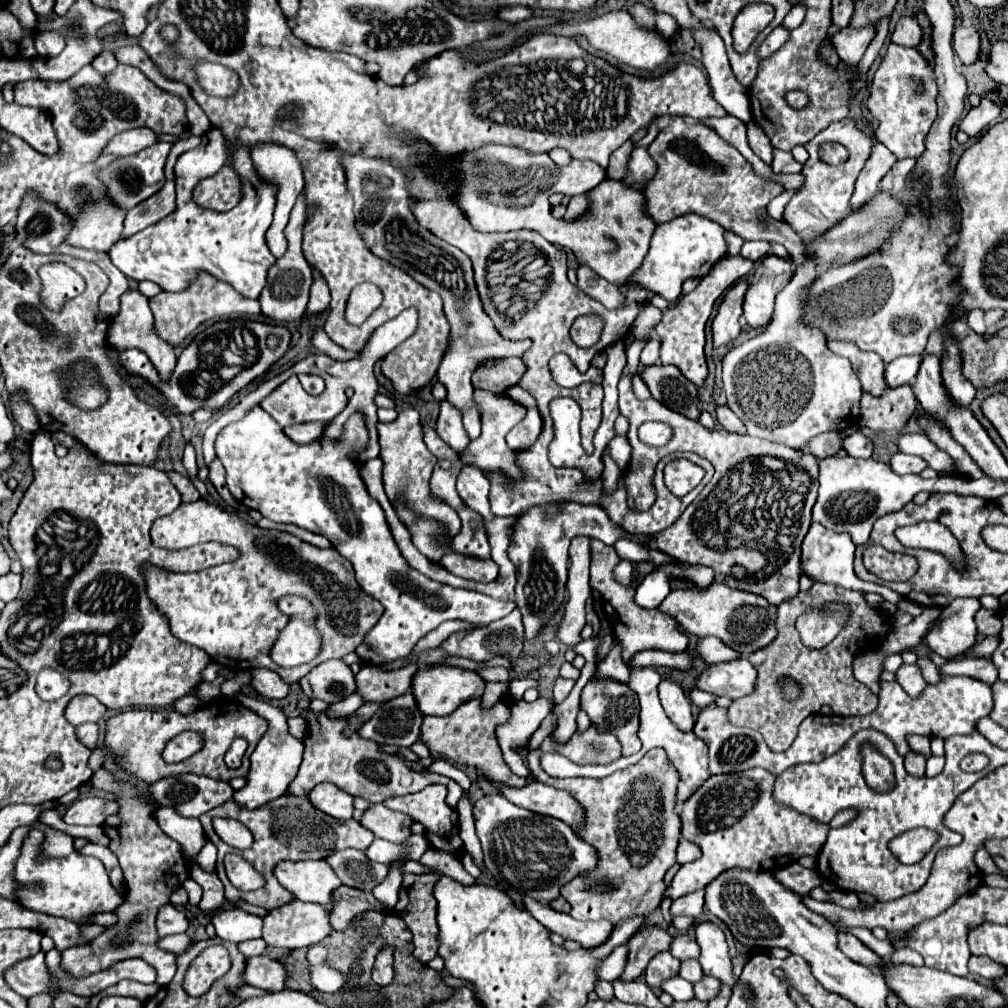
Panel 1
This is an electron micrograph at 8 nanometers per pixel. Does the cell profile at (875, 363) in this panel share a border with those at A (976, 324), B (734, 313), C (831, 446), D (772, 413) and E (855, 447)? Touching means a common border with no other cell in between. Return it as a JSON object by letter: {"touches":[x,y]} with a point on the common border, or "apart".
{"A":"apart","B":"apart","C":"apart","D":{"touches":[849,362]},"E":"apart"}

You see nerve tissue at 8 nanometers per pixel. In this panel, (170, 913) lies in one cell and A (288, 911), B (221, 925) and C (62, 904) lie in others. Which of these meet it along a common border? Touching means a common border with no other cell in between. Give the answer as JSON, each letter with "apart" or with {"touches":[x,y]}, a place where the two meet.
{"A":"apart","B":"apart","C":"apart"}

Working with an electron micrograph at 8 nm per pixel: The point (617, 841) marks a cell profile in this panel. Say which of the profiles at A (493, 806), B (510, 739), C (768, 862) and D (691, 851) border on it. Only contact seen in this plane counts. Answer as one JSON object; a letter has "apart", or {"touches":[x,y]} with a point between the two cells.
{"A":{"touches":[584,872]},"B":{"touches":[526,763]},"C":{"touches":[680,822]},"D":{"touches":[676,849]}}

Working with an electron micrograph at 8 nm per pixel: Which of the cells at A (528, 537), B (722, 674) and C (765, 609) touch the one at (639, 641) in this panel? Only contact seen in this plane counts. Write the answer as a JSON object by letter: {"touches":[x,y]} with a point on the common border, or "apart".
{"A":{"touches":[602,541]},"B":"apart","C":{"touches":[673,618]}}

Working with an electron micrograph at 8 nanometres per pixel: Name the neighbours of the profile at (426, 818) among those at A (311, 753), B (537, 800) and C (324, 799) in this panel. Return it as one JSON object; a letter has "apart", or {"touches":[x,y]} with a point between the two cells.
{"A":{"touches":[424,788]},"B":"apart","C":"apart"}

